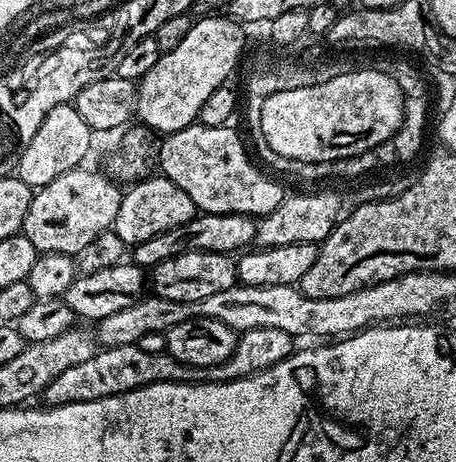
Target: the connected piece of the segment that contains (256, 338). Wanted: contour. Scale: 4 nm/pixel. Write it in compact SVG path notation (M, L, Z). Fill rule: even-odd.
M254 328L248 332L238 333L233 354L217 366L189 366L167 352L148 354L146 350L141 350L139 343L112 348L100 347L93 354L93 358L88 358L78 366L69 366L69 370L57 374L57 378L53 378L53 382L49 382L49 386L41 394L41 400L44 405L54 406L73 402L93 402L97 398L109 398L122 392L132 392L146 384L224 384L269 370L277 366L277 362L289 358L296 348L296 337L276 328Z

